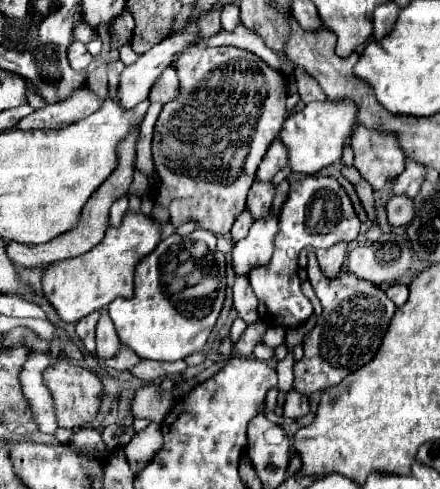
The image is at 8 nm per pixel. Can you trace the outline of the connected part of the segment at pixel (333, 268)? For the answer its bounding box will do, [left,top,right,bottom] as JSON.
[315,242,353,276]

